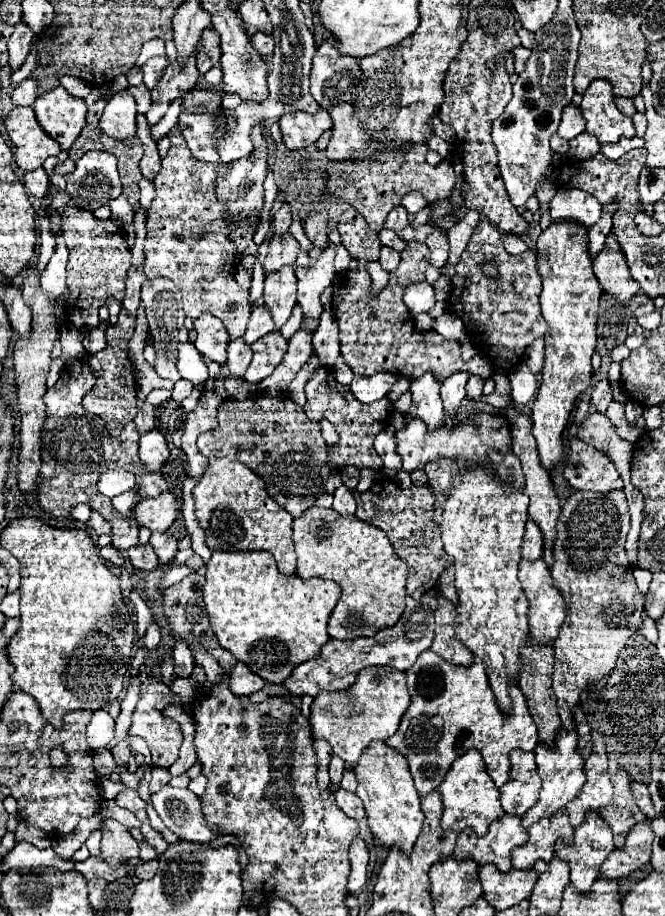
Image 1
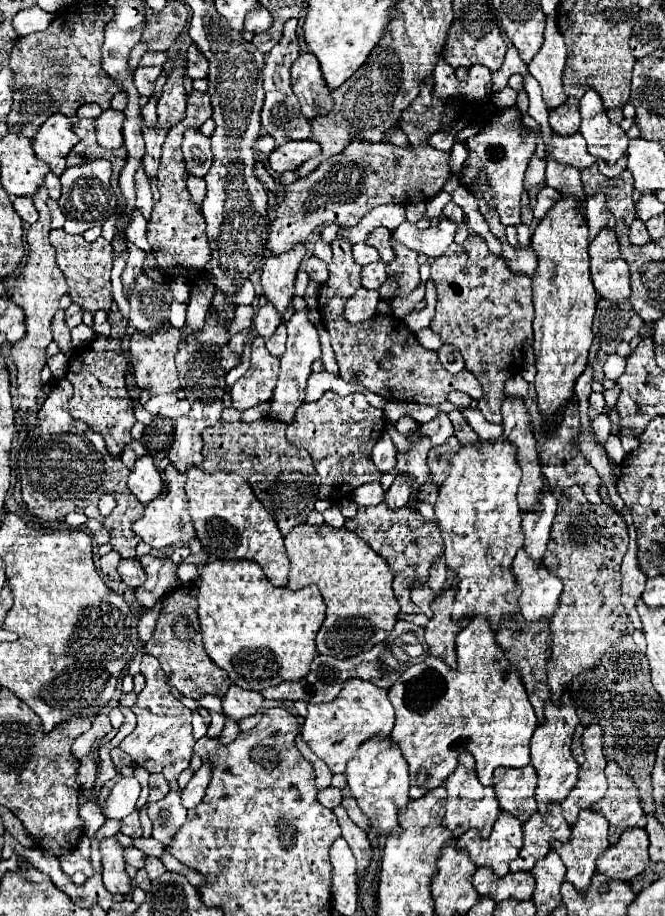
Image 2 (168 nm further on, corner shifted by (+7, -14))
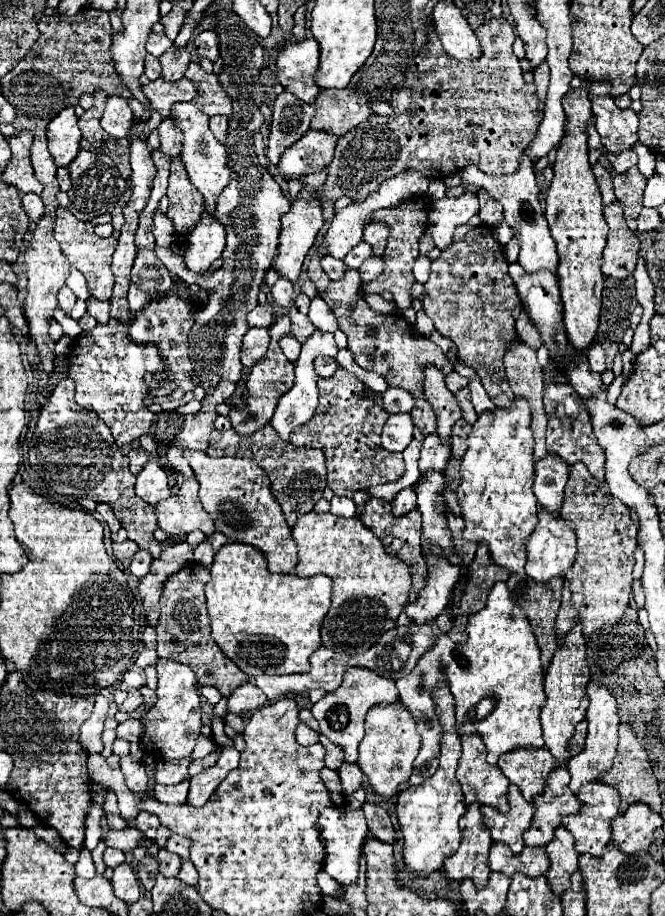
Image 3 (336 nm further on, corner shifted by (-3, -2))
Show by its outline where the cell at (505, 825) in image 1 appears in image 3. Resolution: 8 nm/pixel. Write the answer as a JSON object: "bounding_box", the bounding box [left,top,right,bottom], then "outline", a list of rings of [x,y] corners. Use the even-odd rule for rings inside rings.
{"bounding_box":[483,784,535,854],"outline":[[[513,784],[509,786],[509,806],[511,810],[507,814],[489,810],[487,816],[483,816],[483,824],[491,832],[493,842],[503,842],[511,848],[513,854],[521,854],[521,850],[525,848],[523,832],[531,826],[535,806],[527,802],[521,796],[521,790],[517,790],[517,786]]]}

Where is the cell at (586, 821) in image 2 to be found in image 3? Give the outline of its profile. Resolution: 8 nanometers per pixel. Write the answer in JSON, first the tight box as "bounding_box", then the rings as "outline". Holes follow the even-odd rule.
{"bounding_box":[563,782,619,858],"outline":[[[589,782],[587,786],[581,786],[577,798],[581,800],[581,810],[575,816],[567,816],[563,820],[563,826],[573,834],[575,838],[575,850],[579,854],[591,854],[593,858],[601,856],[611,840],[611,822],[619,814],[619,794],[611,786],[597,782]]]}

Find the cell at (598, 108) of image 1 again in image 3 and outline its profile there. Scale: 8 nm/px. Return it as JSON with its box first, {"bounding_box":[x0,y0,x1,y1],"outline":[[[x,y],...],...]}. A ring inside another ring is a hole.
{"bounding_box":[589,82,639,154],"outline":[[[593,82],[589,86],[589,100],[593,104],[595,128],[605,148],[613,154],[619,154],[631,148],[637,142],[639,118],[631,108],[621,110],[615,106],[611,96],[611,84]]]}

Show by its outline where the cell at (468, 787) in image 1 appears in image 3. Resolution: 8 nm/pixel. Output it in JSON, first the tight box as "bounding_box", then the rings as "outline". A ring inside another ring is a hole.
{"bounding_box":[457,736,509,810],"outline":[[[461,736],[463,756],[457,768],[457,780],[463,788],[465,802],[479,802],[481,806],[491,806],[495,810],[509,810],[507,788],[509,780],[501,774],[499,766],[489,766],[485,762],[487,750],[481,736]]]}

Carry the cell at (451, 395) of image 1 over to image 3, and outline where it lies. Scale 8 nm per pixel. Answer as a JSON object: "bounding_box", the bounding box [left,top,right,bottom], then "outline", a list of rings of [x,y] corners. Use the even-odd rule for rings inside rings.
{"bounding_box":[419,432,451,472],"outline":[[[433,432],[431,436],[427,436],[423,440],[423,448],[421,448],[421,458],[419,458],[419,470],[425,472],[429,468],[437,468],[443,470],[447,460],[451,458],[451,450],[449,450],[449,442],[441,442],[441,438],[437,438],[437,434]]]}

